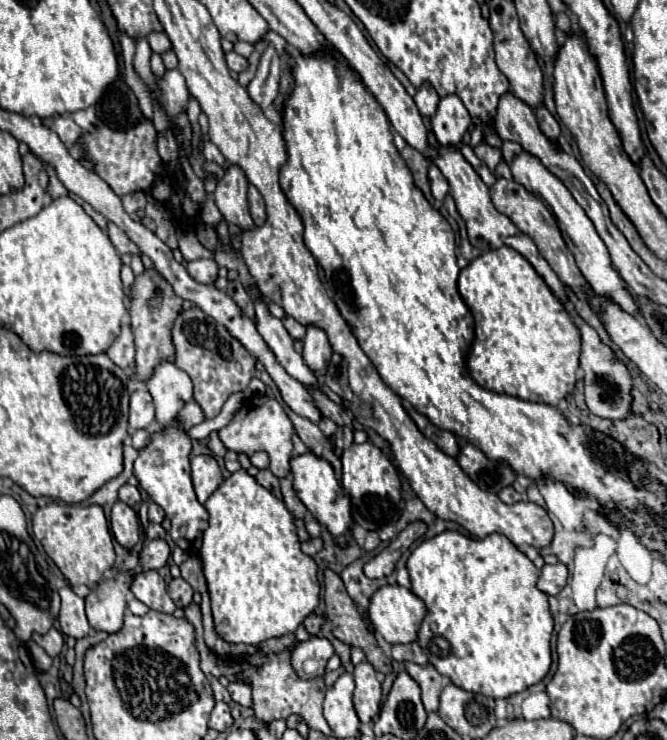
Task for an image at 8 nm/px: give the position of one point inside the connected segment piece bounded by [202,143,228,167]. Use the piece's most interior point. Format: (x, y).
(211, 152)

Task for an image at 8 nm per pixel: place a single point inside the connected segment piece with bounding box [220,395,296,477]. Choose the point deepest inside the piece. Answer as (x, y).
(260, 424)

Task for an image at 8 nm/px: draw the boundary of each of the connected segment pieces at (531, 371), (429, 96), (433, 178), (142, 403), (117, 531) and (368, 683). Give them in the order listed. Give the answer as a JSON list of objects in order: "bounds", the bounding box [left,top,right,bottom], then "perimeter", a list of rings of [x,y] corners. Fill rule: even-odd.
[{"bounds":[458,247,580,407],"perimeter":[[[510,247],[492,249],[470,261],[470,265],[460,271],[458,291],[474,317],[474,343],[470,359],[466,359],[466,369],[470,377],[484,389],[558,407],[558,403],[574,389],[576,383],[580,359],[580,331],[572,323],[568,311],[558,301],[558,297],[534,271],[534,267]]]},{"bounds":[414,83,440,119],"perimeter":[[[424,83],[424,85],[416,91],[414,101],[416,101],[416,105],[418,105],[420,115],[422,115],[422,117],[432,119],[432,117],[436,115],[436,109],[438,109],[440,97],[438,97],[438,93],[436,93],[428,83]]]},{"bounds":[428,165,450,201],"perimeter":[[[430,165],[428,177],[430,177],[430,185],[432,185],[432,197],[434,197],[436,201],[442,201],[442,199],[446,197],[448,189],[450,189],[446,177],[440,173],[440,169],[438,169],[436,165]]]},{"bounds":[130,391,154,429],"perimeter":[[[134,391],[130,397],[130,419],[132,429],[144,429],[154,423],[154,403],[148,391]]]},{"bounds":[110,501,140,549],"perimeter":[[[120,501],[114,503],[112,515],[110,515],[110,529],[112,529],[114,539],[124,549],[132,549],[140,541],[138,513],[126,503],[120,503]]]},{"bounds":[354,661,380,723],"perimeter":[[[362,661],[354,669],[356,689],[354,689],[354,709],[360,723],[370,723],[372,717],[380,711],[380,683],[376,679],[376,671],[368,661]]]}]

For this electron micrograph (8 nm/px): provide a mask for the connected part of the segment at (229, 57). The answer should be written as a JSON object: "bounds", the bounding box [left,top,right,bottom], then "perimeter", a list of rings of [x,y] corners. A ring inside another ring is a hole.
{"bounds":[224,51,248,71],"perimeter":[[[230,51],[230,53],[226,53],[224,55],[226,57],[226,65],[232,69],[232,71],[244,71],[246,67],[248,67],[248,61],[242,57],[242,55],[238,55],[238,53],[234,53],[234,51]]]}

